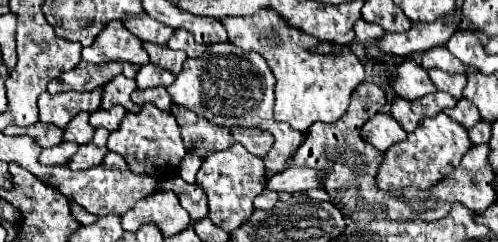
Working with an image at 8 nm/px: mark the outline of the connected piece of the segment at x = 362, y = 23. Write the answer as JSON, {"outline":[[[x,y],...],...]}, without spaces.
{"outline":[[[358,20],[358,22],[354,24],[354,32],[356,32],[356,42],[366,44],[366,46],[378,42],[378,38],[384,36],[384,30],[382,30],[380,26],[370,24],[370,22],[366,22],[366,20]]]}

